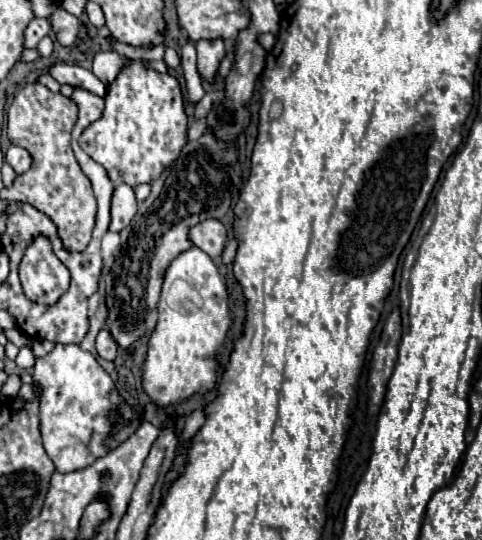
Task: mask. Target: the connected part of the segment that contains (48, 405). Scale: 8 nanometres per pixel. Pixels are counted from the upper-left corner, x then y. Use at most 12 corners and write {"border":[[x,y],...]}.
{"border":[[78,345],[36,359],[40,431],[58,473],[108,453],[108,411],[134,419]]}

